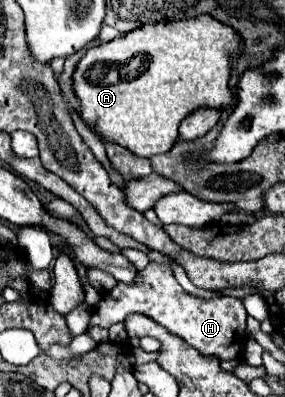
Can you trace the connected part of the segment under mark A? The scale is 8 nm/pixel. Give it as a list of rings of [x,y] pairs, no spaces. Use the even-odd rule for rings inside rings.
[[[195,16],[193,20],[159,20],[155,24],[143,24],[135,28],[133,32],[127,32],[125,36],[119,36],[111,42],[99,44],[89,48],[89,52],[77,62],[77,68],[73,72],[73,94],[79,100],[79,116],[85,122],[85,126],[97,134],[103,142],[109,144],[119,144],[125,150],[133,152],[135,156],[141,158],[151,158],[155,154],[165,154],[171,150],[171,146],[177,142],[177,128],[185,116],[189,116],[197,108],[217,108],[223,110],[225,106],[235,106],[237,96],[229,88],[229,72],[233,72],[233,52],[241,52],[241,40],[237,40],[237,32],[229,28],[227,24],[221,24],[219,20],[213,20],[211,16]]]

